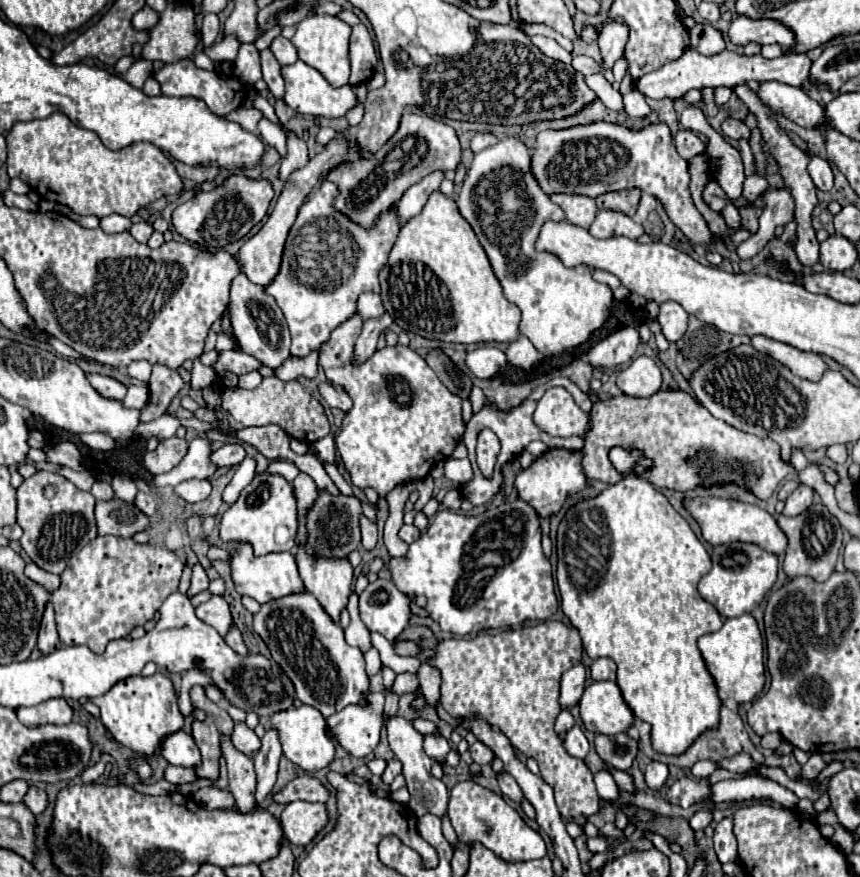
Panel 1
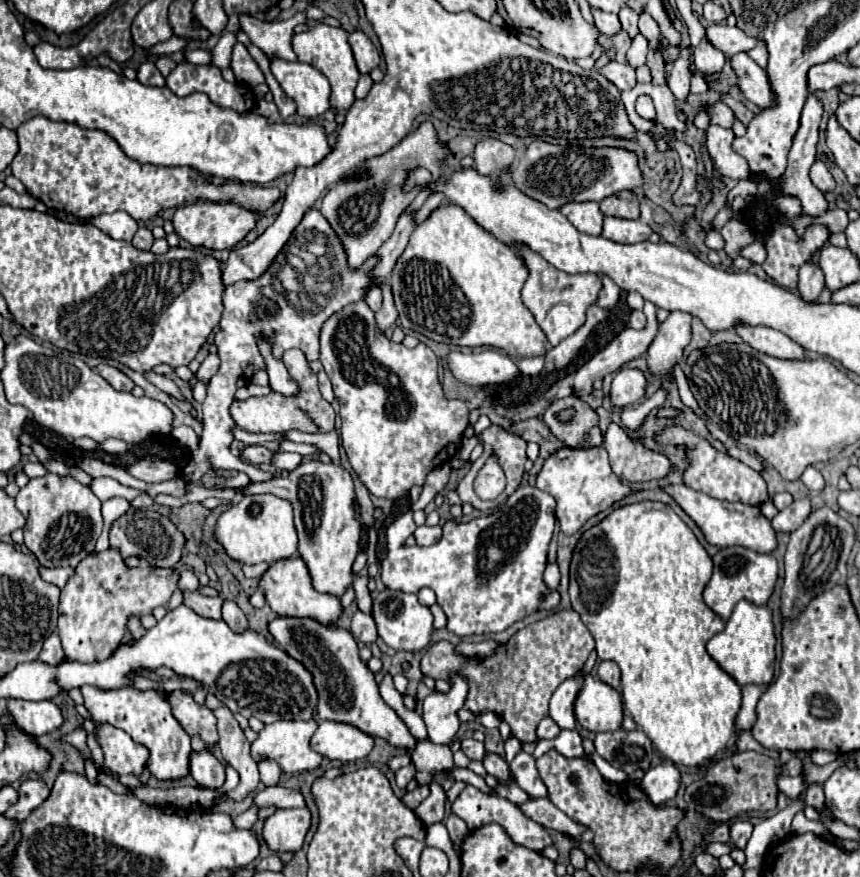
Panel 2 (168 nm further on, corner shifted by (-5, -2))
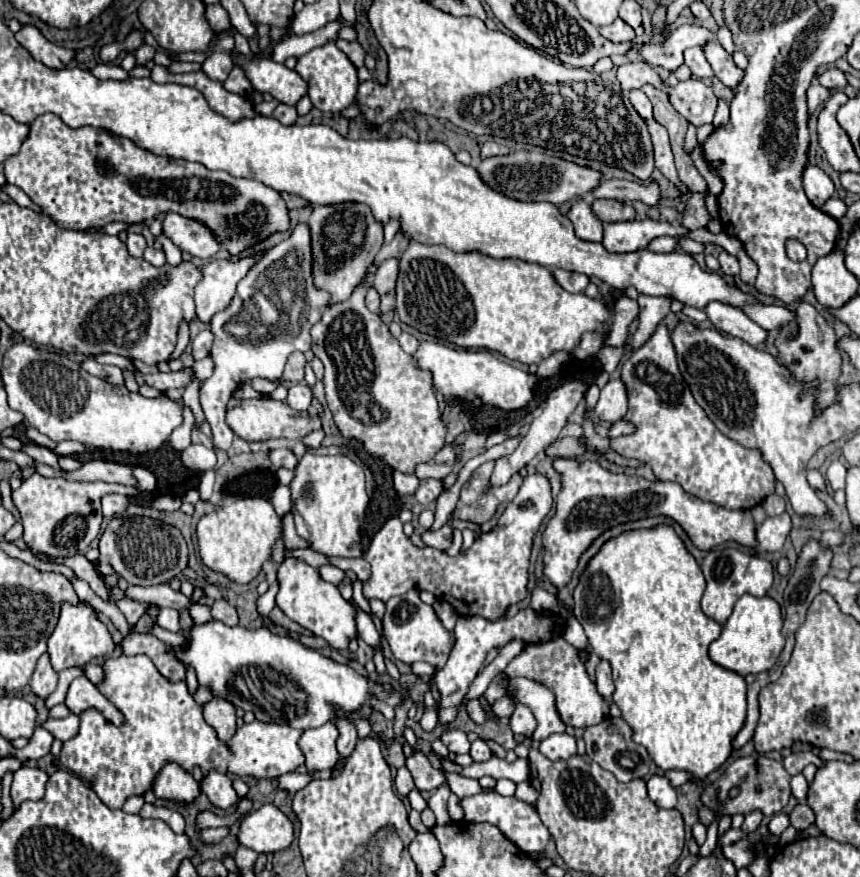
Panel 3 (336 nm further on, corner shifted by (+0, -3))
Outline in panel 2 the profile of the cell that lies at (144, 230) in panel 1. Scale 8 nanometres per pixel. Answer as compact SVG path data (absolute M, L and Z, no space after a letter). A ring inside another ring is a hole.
M139 227L139 231L135 233L135 237L133 237L133 245L137 247L137 249L143 249L143 251L149 251L151 249L151 245L153 245L153 241L155 241L155 237L151 235L151 231L147 229L147 227Z

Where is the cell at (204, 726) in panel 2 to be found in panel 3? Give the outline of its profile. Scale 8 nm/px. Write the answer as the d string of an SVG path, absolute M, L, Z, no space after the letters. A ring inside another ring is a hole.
M118 656L118 658L108 658L104 662L104 680L96 686L126 718L122 726L114 726L110 720L102 716L96 708L88 708L80 714L80 730L74 738L66 740L60 752L60 762L64 768L70 768L74 774L80 778L86 778L92 790L98 794L98 798L112 810L122 808L126 798L138 794L142 796L152 788L152 782L156 774L164 768L168 762L176 762L182 770L192 772L194 766L202 768L202 774L218 770L226 774L236 774L240 778L268 778L274 780L282 774L294 772L298 766L304 764L304 754L298 748L298 738L300 730L294 730L290 726L280 726L280 724L262 724L254 720L252 724L242 724L236 728L236 734L228 740L222 742L218 740L214 728L210 728L204 722L202 708L194 702L192 694L186 688L186 682L172 682L166 680L152 664L148 656Z

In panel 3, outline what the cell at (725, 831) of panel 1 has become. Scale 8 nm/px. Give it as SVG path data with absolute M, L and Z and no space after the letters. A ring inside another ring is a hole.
M748 812L746 818L744 818L744 824L742 824L742 830L744 832L754 832L760 826L762 818L764 818L762 812Z

